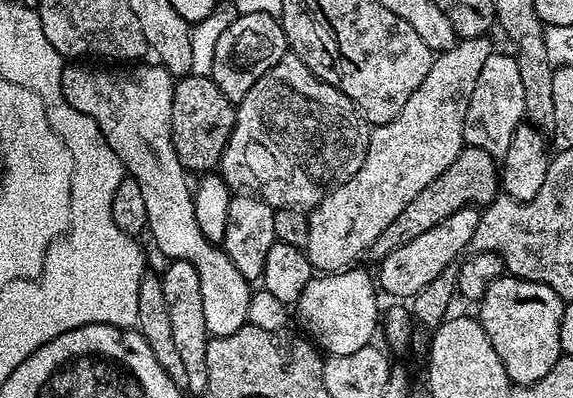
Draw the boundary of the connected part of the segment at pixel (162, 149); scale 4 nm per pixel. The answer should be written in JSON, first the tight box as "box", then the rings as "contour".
{"box":[61,62,251,336],"contour":[[[138,62],[129,65],[126,71],[108,71],[105,67],[71,67],[62,69],[61,87],[63,97],[79,113],[90,115],[101,130],[107,145],[123,161],[128,178],[135,179],[143,193],[143,205],[147,205],[148,234],[153,234],[157,247],[166,255],[166,260],[185,259],[195,265],[201,286],[200,311],[210,336],[225,336],[235,333],[248,320],[248,305],[251,296],[250,282],[235,268],[220,246],[210,243],[196,223],[194,192],[185,178],[185,166],[179,161],[179,153],[173,144],[171,109],[173,108],[174,76],[160,65]]]}

